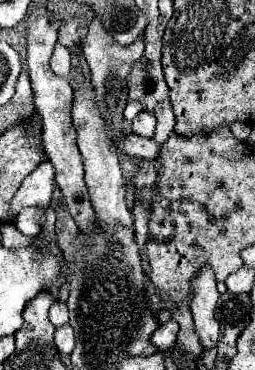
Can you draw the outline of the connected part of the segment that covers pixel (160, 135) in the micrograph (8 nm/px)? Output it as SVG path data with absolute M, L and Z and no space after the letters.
M158 105L158 109L154 109L154 115L158 119L154 141L164 145L168 135L174 131L174 113L172 113L172 107L170 105Z

